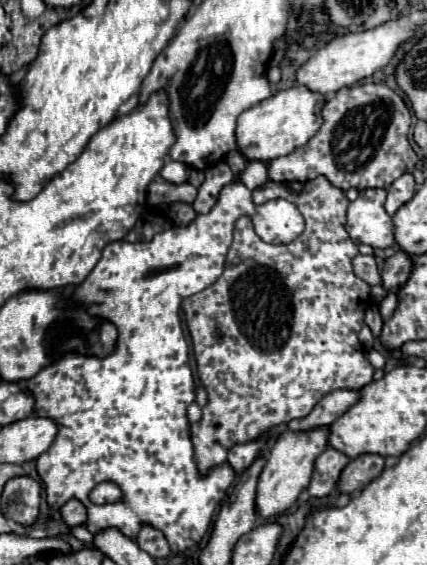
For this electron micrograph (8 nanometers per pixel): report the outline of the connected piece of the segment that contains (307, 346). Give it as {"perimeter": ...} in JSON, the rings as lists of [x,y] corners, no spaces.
{"perimeter":[[[325,177],[307,181],[299,195],[289,193],[281,183],[273,181],[253,191],[257,205],[277,197],[297,205],[301,215],[305,215],[305,231],[289,245],[269,245],[257,237],[251,217],[239,217],[219,281],[181,303],[197,359],[197,375],[209,395],[201,421],[189,425],[195,463],[201,475],[225,463],[227,451],[233,445],[247,443],[283,421],[289,423],[291,419],[309,415],[327,393],[337,389],[359,391],[373,381],[375,369],[357,339],[369,305],[369,285],[351,267],[359,251],[345,231],[345,211],[349,205],[345,191],[333,187]]]}

